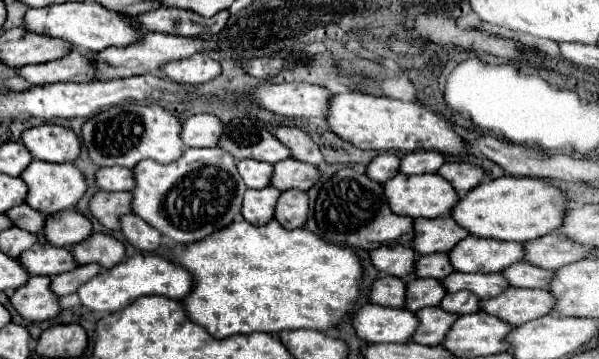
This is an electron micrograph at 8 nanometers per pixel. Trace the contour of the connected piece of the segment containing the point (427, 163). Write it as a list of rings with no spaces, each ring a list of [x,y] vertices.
[[[408,152],[400,158],[400,172],[402,174],[426,174],[436,172],[444,164],[444,156],[438,152]]]

